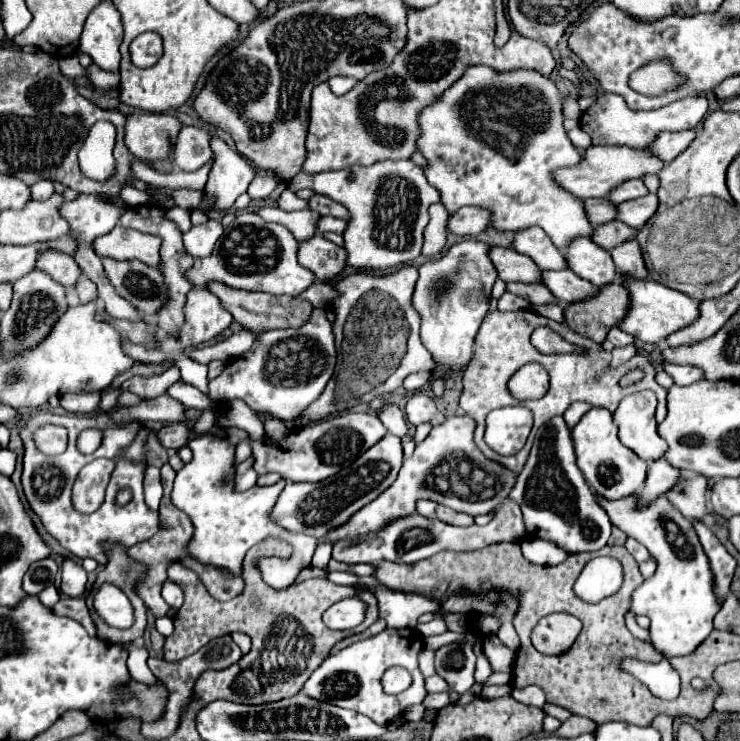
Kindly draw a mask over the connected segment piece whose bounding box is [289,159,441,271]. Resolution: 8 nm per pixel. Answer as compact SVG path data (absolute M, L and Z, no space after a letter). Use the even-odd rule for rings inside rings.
M409 159L381 161L371 167L325 171L319 175L299 173L289 181L291 191L307 187L349 209L351 221L343 233L349 253L347 263L363 271L385 271L415 261L421 255L423 229L429 221L427 207L441 199L437 189L427 183L423 169Z

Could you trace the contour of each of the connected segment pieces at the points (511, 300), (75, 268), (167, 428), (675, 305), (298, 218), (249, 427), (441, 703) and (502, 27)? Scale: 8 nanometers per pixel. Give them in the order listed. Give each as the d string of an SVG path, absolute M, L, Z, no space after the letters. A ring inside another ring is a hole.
M505 291L503 297L499 299L499 305L497 305L497 307L499 307L499 311L519 311L519 309L529 309L531 305L529 305L529 301L525 301L523 297Z
M49 249L49 253L41 253L41 257L37 261L37 269L49 273L57 283L66 287L66 299L70 307L80 304L75 285L81 277L81 269L79 269L79 265L75 263L73 257Z
M167 423L159 431L159 441L167 449L181 449L189 441L189 425L187 423Z
M623 277L623 281L631 291L631 309L625 321L621 321L619 329L633 335L641 343L661 343L671 333L689 327L699 317L699 303L681 291L655 281L633 281L629 277Z
M263 207L257 211L265 221L271 221L271 223L279 223L283 227L287 227L293 237L297 241L307 241L311 239L315 233L317 233L317 223L321 219L321 215L309 207L301 209L301 211L293 211L293 213L287 213L279 207Z
M235 399L231 401L231 409L220 415L217 425L222 428L237 427L248 433L252 440L264 437L263 423L244 401Z
M435 693L435 695L427 695L427 699L423 701L423 705L427 709L443 709L449 705L449 697L447 693Z
M499 9L499 15L497 15L499 17L497 19L497 33L495 33L495 45L497 47L503 47L509 41L509 37L511 37L511 27L509 27L505 15L501 15L501 11L503 9Z

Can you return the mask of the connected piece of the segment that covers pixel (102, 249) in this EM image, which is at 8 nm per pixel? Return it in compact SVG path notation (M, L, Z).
M115 225L109 233L97 237L93 241L93 251L99 257L109 257L115 261L129 261L137 259L151 267L159 267L159 245L162 240L141 231L125 229Z

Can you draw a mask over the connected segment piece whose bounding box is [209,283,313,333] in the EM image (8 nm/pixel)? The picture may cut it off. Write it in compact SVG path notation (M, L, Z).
M209 283L209 289L213 295L219 297L221 305L233 315L233 319L247 331L261 333L269 329L287 329L287 327L301 327L313 313L313 305L299 297L289 295L269 295L269 293L251 293L251 291L239 291L231 289L221 283Z

